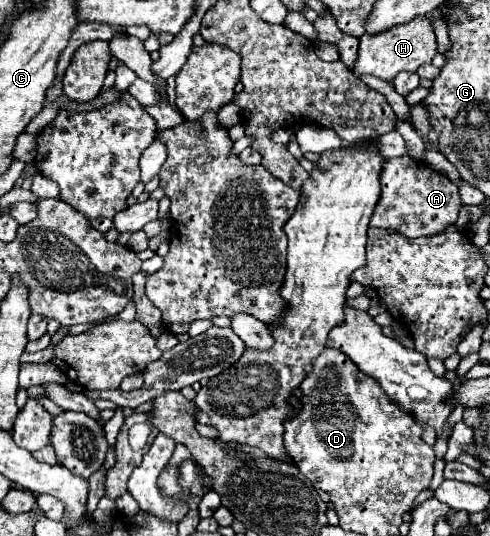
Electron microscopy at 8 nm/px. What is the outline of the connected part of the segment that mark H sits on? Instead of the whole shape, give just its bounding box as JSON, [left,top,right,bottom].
[353,16,437,80]

